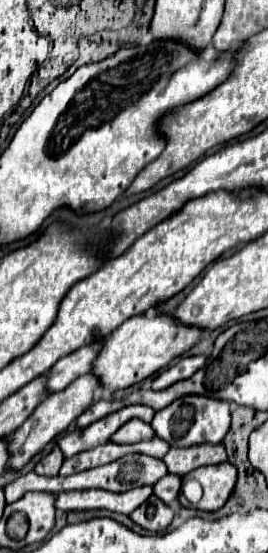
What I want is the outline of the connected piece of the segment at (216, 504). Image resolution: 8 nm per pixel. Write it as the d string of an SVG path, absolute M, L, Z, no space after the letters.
M225 461L225 465L207 465L205 469L195 469L193 473L189 473L189 477L193 477L201 483L203 497L199 503L191 503L191 501L187 501L187 497L179 497L181 505L193 507L193 509L203 509L203 511L217 511L219 507L225 505L231 491L235 489L237 469L235 469L235 465Z

